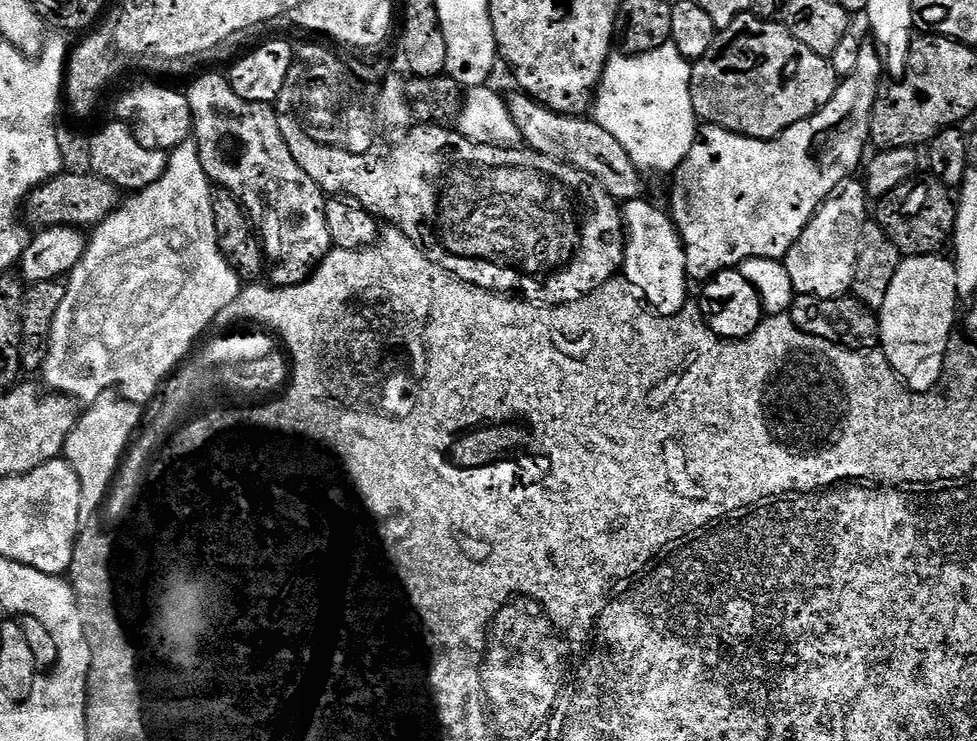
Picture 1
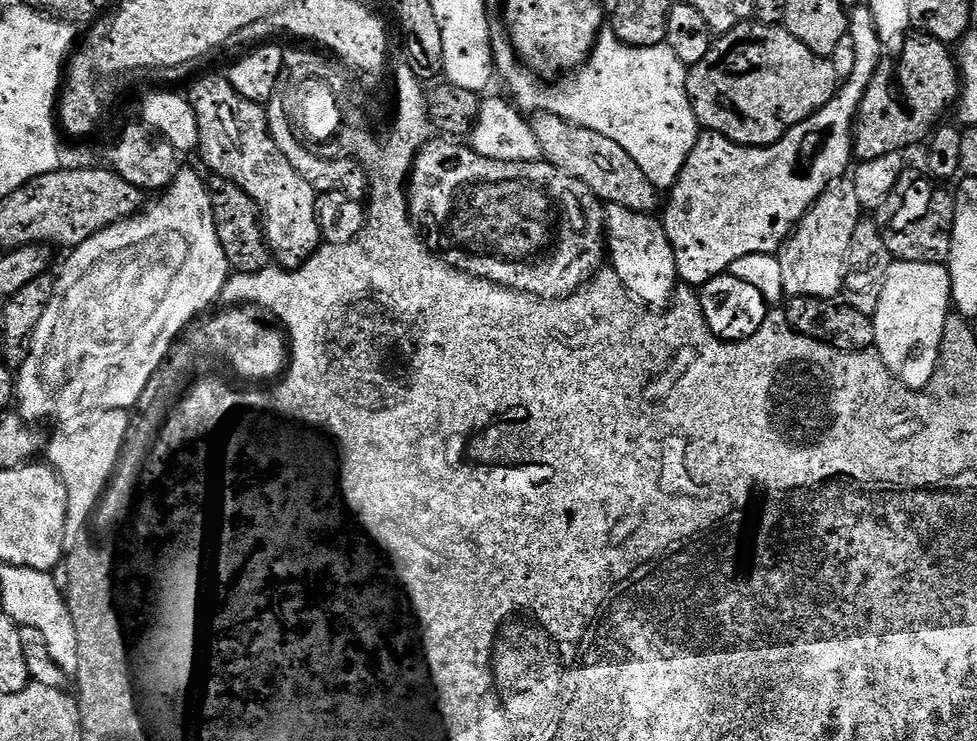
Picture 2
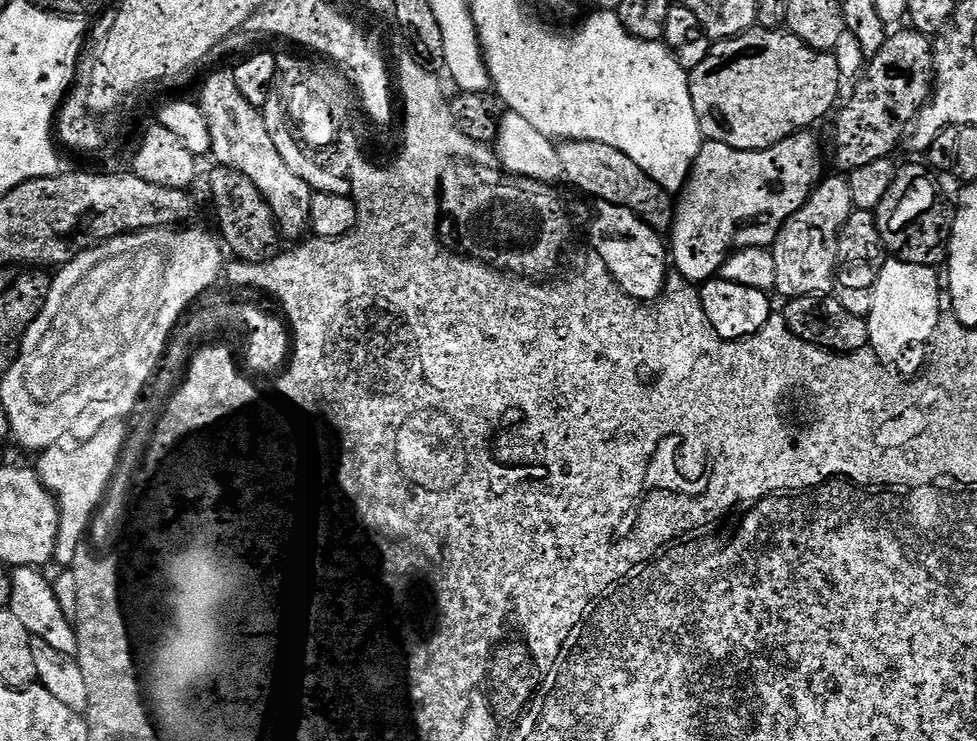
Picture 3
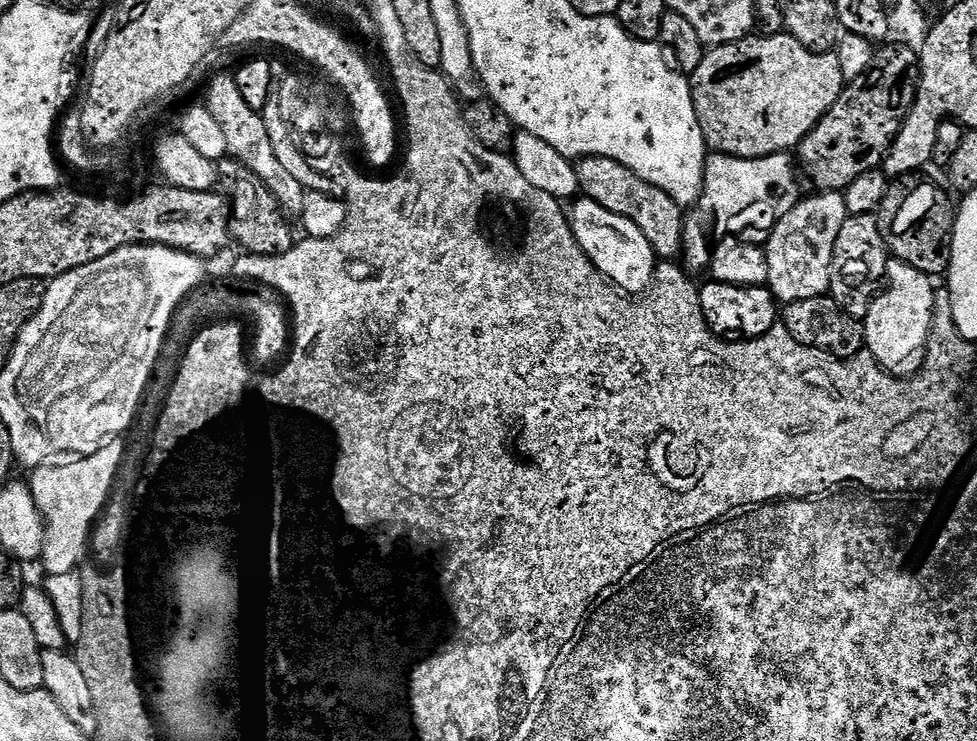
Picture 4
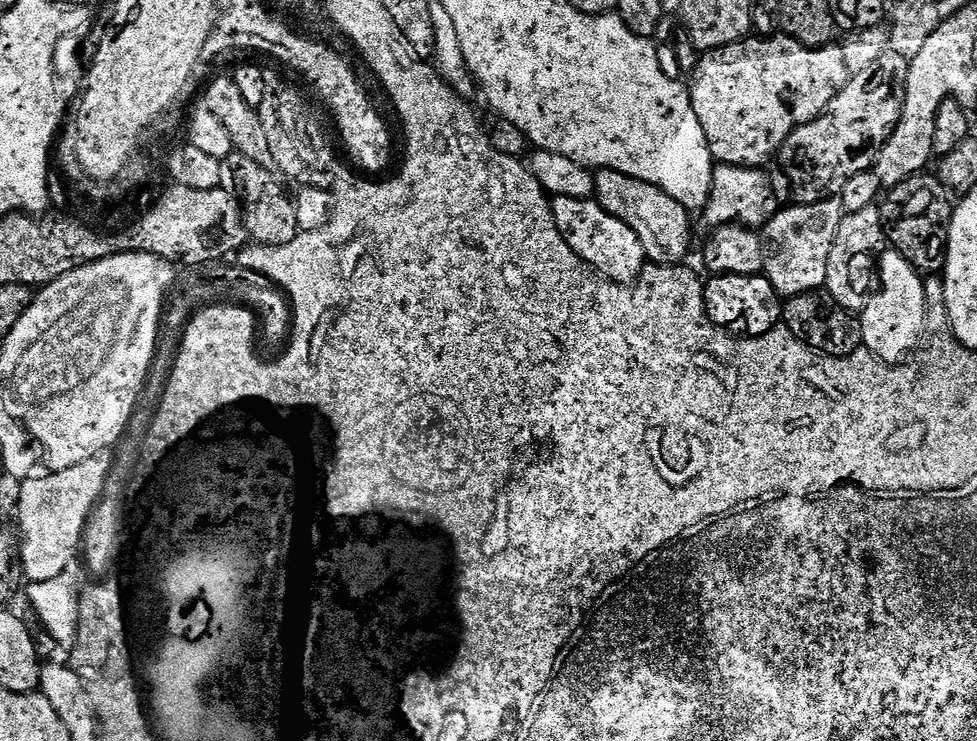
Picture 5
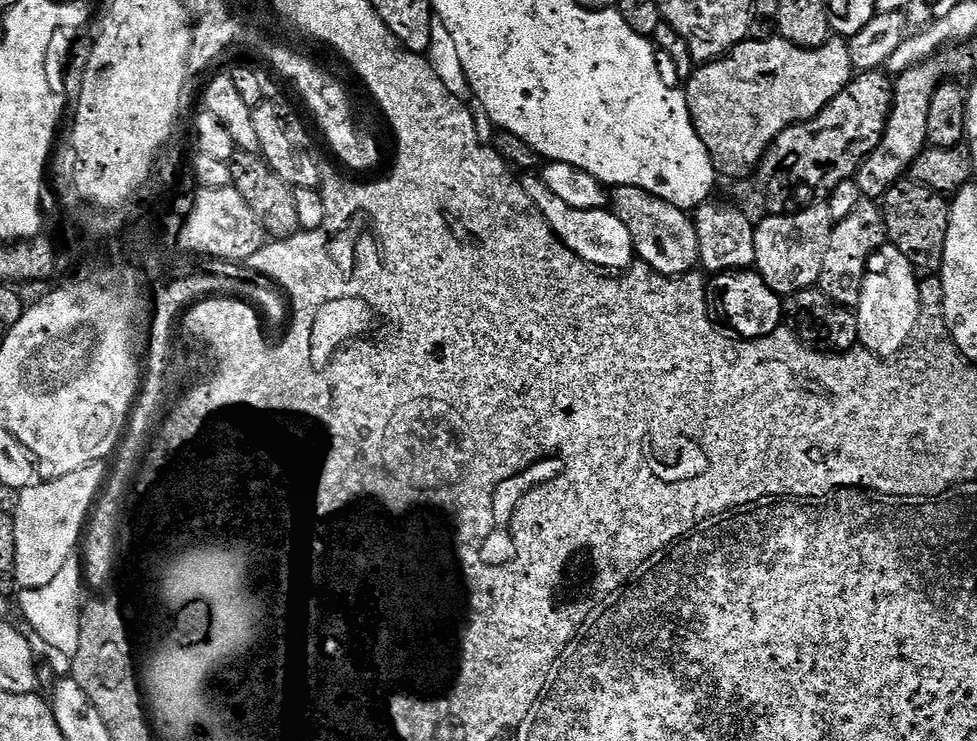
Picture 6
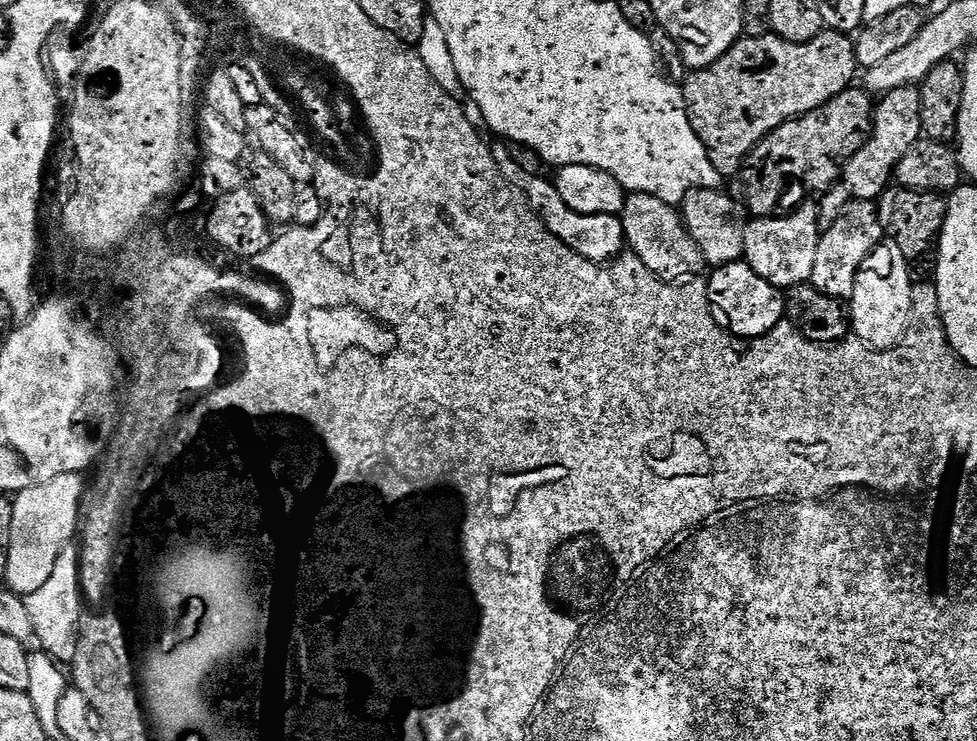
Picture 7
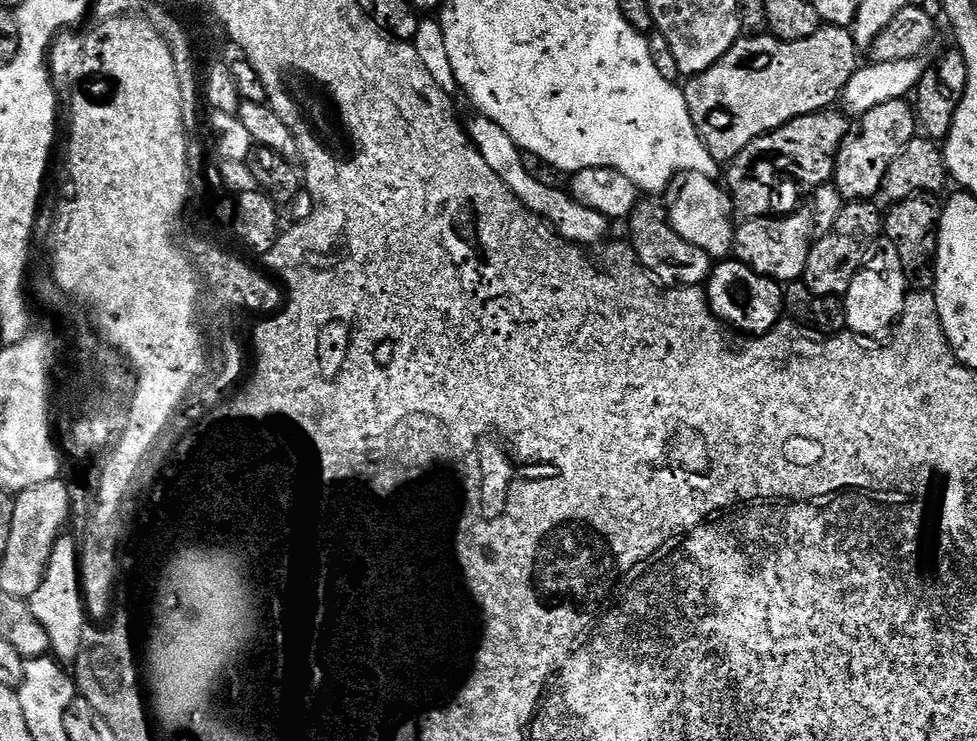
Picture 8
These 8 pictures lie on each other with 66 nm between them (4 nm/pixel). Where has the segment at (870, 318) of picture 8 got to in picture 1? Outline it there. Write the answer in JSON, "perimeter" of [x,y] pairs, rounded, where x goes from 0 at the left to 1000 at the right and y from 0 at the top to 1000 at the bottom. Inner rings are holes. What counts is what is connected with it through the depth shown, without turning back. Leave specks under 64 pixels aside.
{"perimeter":[[[965,344],[957,345],[931,345],[922,350],[919,364],[915,370],[915,381],[911,381],[911,391],[907,391],[907,408],[903,408],[903,413],[899,418],[899,430],[901,433],[901,462],[900,468],[903,478],[911,489],[911,494],[917,506],[925,514],[930,529],[949,529],[953,530],[954,525],[962,517],[962,507],[966,503],[966,479],[970,471],[970,464],[976,456],[974,441],[979,437],[979,409],[984,404],[981,397],[981,381],[979,379],[979,358],[973,350],[965,351]]]}

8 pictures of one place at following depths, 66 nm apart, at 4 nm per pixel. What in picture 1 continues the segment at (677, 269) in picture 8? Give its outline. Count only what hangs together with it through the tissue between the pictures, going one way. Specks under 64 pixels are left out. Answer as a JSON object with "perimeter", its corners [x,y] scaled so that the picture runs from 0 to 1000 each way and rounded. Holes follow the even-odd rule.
{"perimeter":[[[531,121],[519,126],[518,134],[522,159],[526,159],[526,170],[530,170],[533,190],[544,204],[555,208],[559,213],[567,213],[571,219],[604,235],[604,240],[611,243],[632,273],[656,269],[658,259],[655,258],[659,254],[658,240],[660,242],[660,239],[657,236],[656,228],[652,227],[651,220],[645,213],[645,208],[641,208],[641,202],[637,202],[637,196],[628,188],[628,181],[624,181],[624,175],[616,175],[616,170],[612,170],[609,161],[603,159],[601,155],[577,157],[573,151],[563,148],[557,140],[552,140],[546,130],[539,130],[537,124]]]}

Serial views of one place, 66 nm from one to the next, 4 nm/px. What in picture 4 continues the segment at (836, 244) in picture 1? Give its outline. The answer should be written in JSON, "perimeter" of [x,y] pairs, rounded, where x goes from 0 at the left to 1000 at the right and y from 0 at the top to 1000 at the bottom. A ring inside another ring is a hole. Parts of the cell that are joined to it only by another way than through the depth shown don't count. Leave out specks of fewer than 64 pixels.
{"perimeter":[[[839,256],[831,263],[835,265],[824,263],[809,289],[791,305],[784,318],[786,329],[781,331],[786,355],[785,387],[795,406],[802,410],[849,398],[847,387],[854,383],[854,327],[858,327],[858,310],[862,310],[869,293],[865,260]]]}

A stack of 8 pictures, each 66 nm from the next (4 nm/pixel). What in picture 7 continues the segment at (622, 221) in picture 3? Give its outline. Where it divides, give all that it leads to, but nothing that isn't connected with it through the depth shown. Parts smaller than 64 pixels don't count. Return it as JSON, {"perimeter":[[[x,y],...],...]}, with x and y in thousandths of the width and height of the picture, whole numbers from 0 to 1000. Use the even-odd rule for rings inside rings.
{"perimeter":[[[512,192],[504,200],[504,211],[512,225],[512,233],[524,248],[524,252],[531,256],[540,277],[553,290],[554,297],[560,305],[562,313],[566,313],[576,329],[583,332],[596,348],[607,351],[609,356],[620,356],[631,350],[636,340],[640,339],[639,306],[635,291],[624,289],[592,289],[575,273],[575,262],[571,262],[568,247],[562,246],[557,238],[544,238],[526,219],[523,198],[519,193]]]}

